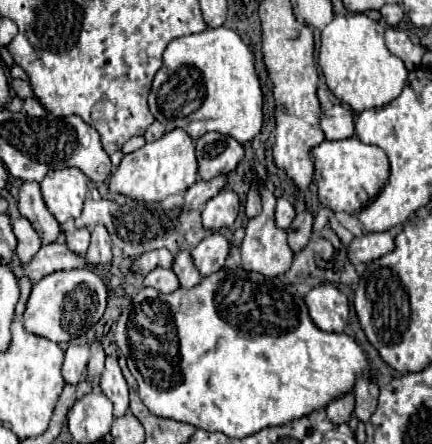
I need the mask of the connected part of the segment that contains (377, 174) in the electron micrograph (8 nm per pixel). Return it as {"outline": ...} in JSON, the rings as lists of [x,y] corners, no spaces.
{"outline":[[[356,136],[346,140],[324,140],[316,148],[312,148],[312,160],[314,160],[314,178],[318,184],[318,198],[324,206],[328,206],[334,212],[346,212],[346,214],[358,214],[362,208],[366,208],[386,186],[390,166],[386,154],[372,144],[362,144]]]}

